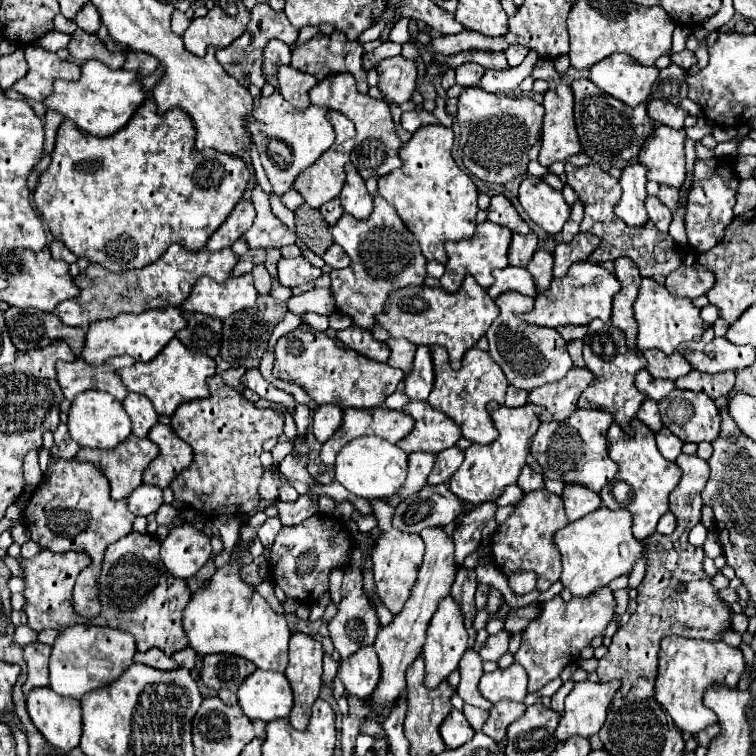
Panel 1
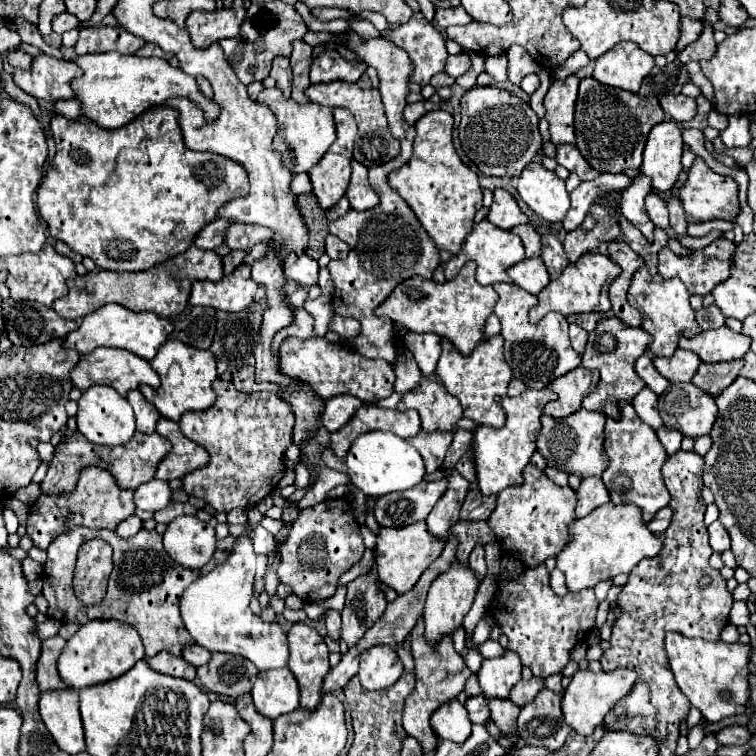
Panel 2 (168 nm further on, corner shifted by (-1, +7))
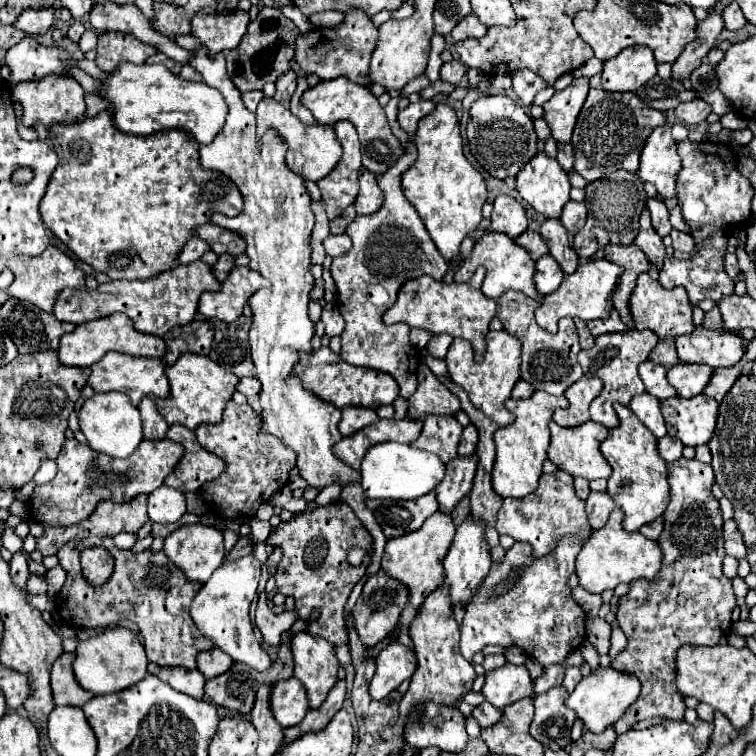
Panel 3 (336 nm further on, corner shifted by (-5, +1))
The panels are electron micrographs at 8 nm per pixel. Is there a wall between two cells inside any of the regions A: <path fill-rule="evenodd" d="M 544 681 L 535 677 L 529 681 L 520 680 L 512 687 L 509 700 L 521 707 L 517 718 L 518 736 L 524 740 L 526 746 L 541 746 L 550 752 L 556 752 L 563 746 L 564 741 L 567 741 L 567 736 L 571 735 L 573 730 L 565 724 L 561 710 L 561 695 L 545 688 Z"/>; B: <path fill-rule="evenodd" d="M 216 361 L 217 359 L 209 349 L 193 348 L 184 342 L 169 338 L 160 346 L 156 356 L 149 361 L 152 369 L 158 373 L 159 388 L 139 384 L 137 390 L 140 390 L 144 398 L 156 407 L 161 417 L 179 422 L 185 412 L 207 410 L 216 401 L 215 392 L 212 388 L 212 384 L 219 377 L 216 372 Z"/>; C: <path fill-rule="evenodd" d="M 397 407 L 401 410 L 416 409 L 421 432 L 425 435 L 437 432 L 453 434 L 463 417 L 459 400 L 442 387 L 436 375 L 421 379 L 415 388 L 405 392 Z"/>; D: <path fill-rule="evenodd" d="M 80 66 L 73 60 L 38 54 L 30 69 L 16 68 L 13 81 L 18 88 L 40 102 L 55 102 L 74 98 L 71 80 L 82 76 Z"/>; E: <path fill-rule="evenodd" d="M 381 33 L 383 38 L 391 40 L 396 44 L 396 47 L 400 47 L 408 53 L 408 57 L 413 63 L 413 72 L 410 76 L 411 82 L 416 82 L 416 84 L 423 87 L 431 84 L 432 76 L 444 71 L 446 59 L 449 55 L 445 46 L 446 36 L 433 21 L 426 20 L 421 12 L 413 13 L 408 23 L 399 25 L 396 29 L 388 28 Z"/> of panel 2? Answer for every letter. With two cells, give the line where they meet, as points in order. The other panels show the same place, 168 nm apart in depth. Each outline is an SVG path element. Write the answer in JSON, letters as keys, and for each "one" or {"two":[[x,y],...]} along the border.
{"A":{"two":[[544,688],[531,701],[521,707]]},"B":"one","C":"one","D":"one","E":"one"}

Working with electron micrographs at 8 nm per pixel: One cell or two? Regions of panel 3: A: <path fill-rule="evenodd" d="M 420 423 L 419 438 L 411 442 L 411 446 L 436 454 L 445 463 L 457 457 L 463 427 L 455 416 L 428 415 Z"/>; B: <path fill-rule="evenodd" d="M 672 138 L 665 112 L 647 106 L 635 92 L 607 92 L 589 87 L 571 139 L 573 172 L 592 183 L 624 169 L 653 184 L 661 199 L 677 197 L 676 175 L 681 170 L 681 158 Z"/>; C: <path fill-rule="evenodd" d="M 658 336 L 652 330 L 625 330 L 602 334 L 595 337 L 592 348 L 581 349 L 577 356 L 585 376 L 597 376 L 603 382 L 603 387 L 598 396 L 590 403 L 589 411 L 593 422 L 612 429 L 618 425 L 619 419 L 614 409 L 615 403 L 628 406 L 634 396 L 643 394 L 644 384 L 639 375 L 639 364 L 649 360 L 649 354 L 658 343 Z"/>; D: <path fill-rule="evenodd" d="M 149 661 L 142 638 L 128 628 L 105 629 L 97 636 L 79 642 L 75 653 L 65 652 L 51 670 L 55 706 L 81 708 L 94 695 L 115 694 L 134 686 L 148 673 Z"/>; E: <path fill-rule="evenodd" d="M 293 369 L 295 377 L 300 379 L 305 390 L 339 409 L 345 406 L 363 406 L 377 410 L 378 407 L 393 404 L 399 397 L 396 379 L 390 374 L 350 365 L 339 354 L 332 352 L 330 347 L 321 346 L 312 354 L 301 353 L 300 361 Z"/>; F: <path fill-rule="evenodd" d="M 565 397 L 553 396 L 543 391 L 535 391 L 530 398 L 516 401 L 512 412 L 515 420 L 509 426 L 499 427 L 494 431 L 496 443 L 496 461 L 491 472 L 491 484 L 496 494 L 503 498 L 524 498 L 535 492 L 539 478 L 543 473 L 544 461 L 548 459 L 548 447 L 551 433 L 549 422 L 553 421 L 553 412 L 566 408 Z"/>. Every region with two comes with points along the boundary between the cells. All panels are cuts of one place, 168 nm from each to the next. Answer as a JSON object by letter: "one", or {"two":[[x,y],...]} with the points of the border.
{"A":"one","B":{"two":[[666,122],[658,125],[645,138],[645,142],[639,152],[637,172]]},"C":"one","D":{"two":[[75,653],[72,660],[72,671],[75,679],[82,687],[94,694]]},"E":"one","F":"one"}

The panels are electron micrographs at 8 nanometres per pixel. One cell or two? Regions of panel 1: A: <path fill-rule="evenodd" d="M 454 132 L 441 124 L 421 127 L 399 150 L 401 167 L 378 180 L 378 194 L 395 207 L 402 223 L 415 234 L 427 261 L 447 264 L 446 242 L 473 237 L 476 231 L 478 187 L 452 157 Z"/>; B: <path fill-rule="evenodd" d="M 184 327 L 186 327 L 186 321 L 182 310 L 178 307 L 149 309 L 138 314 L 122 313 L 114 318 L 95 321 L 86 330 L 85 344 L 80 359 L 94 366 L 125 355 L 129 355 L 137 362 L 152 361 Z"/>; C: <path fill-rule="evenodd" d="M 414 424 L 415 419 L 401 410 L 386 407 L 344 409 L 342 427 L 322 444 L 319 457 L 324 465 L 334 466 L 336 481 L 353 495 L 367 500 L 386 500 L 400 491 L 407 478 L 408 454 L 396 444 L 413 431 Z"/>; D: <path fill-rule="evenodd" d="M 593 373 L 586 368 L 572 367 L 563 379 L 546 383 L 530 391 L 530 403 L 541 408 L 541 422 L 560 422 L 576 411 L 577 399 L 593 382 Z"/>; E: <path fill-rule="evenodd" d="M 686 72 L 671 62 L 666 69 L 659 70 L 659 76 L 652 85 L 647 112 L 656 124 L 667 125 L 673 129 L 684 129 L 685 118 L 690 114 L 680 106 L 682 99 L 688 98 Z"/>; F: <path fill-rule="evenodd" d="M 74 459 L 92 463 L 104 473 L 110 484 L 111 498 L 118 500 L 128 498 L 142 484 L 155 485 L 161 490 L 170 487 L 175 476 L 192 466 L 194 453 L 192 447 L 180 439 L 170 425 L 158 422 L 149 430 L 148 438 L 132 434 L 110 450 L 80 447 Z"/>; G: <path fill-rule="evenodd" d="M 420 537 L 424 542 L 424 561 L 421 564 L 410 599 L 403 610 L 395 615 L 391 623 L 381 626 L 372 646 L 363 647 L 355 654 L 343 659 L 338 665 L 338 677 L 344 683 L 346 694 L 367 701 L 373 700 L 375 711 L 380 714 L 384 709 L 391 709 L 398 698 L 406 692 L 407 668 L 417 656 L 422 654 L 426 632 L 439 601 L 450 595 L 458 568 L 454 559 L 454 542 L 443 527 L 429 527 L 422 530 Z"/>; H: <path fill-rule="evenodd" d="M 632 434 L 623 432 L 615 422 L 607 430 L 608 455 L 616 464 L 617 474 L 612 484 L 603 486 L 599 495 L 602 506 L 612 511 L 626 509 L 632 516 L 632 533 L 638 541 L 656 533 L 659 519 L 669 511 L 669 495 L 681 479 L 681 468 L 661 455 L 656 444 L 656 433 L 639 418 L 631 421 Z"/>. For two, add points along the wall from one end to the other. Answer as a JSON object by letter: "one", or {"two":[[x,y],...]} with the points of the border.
{"A":"one","B":"one","C":{"two":[[395,444],[375,435],[357,436],[351,439],[336,454],[334,465]]},"D":"one","E":{"two":[[650,99],[657,98],[679,105]]},"F":{"two":[[148,437],[158,447],[159,452],[143,471],[142,483]]},"G":{"two":[[372,645],[378,657],[379,679],[374,690],[368,696],[369,698]]},"H":"one"}

